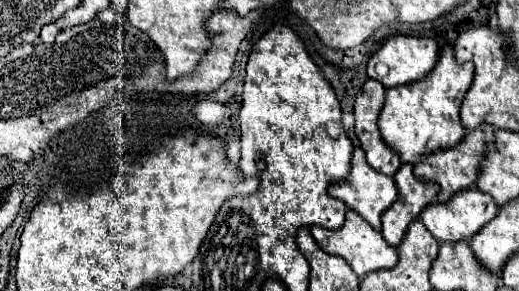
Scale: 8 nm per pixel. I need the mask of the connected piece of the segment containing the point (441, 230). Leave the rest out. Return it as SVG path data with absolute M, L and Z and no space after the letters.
M472 186L470 190L462 190L460 194L454 194L452 200L446 204L426 206L420 214L420 220L438 242L460 242L460 240L470 242L472 236L478 234L496 214L498 214L498 206L488 198L488 194Z

